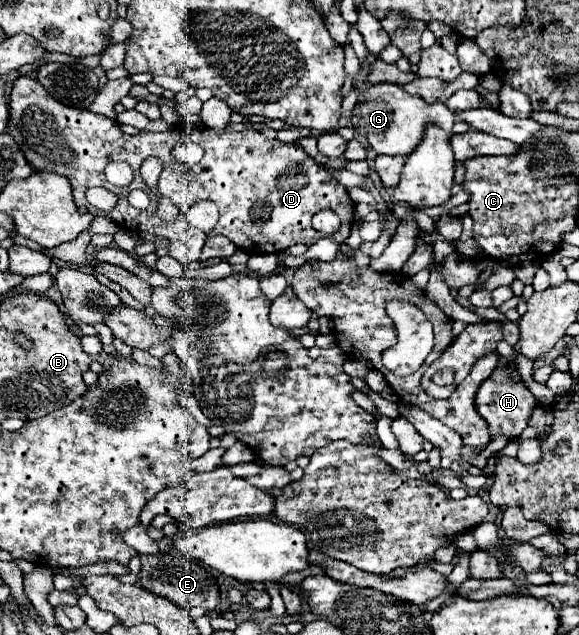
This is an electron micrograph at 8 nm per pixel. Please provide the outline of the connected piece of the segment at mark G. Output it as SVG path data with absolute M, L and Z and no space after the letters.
M376 83L358 95L358 103L352 109L352 127L368 139L376 153L386 155L410 155L422 141L422 133L428 121L434 121L448 135L452 135L454 115L444 103L426 103L420 95L410 95L396 83Z

